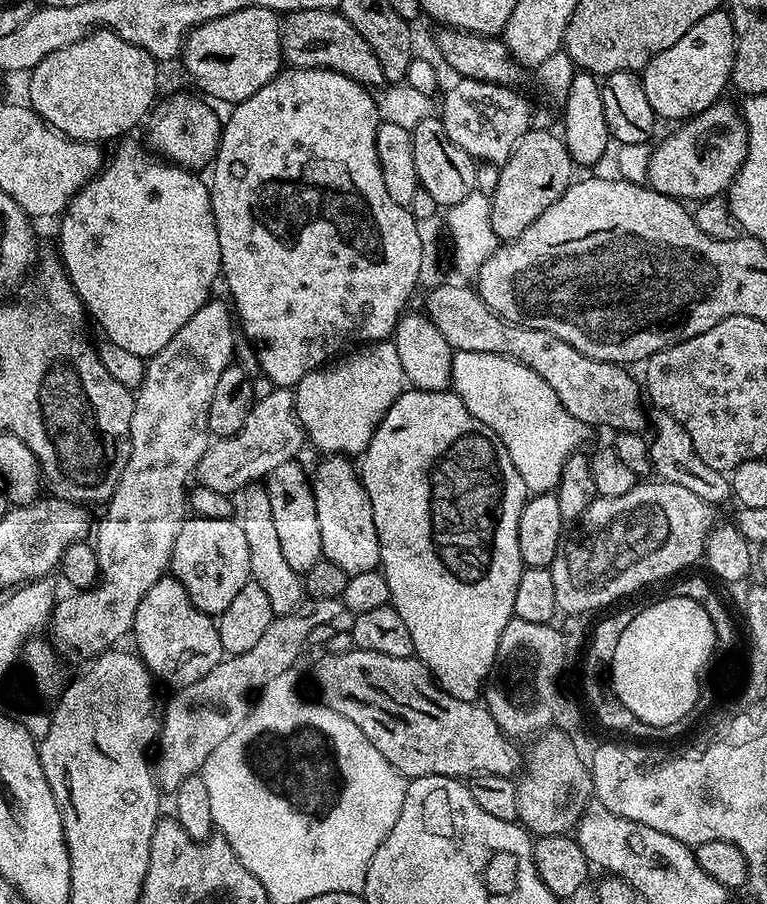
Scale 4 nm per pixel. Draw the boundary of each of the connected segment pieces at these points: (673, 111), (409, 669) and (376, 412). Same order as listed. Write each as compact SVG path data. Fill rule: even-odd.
M727 11L706 14L702 22L694 22L674 46L662 50L646 65L642 73L646 98L661 121L691 120L711 104L717 103L732 79L732 63L736 53L736 35Z
M355 650L348 653L324 654L316 664L316 684L320 687L322 703L350 718L384 758L401 776L503 776L515 777L522 768L522 752L516 749L511 739L501 732L487 708L471 700L454 698L447 690L437 684L432 671L422 661L407 656L390 658L390 654L374 654Z
M391 339L368 342L306 373L294 386L296 414L304 428L307 443L313 444L320 454L339 454L356 458L367 450L370 438L382 422L386 410L394 406L396 399L405 390L402 361L398 358L398 350L392 345Z

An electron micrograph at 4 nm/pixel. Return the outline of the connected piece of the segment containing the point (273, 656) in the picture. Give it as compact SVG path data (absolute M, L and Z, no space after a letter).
M340 598L305 599L290 614L273 618L254 650L228 656L220 660L210 674L198 678L198 682L175 689L168 705L163 705L158 747L154 752L156 782L161 789L175 794L186 778L199 773L206 758L210 758L210 754L214 754L214 750L218 750L218 746L222 746L222 742L226 742L226 738L230 738L230 734L246 722L254 703L253 697L260 689L274 682L278 674L286 674L297 667L296 659L306 648L310 630L314 626L335 625L336 619L345 612L343 599Z

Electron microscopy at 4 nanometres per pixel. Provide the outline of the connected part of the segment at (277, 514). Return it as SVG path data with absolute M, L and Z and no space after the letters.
M295 459L282 463L266 477L266 487L270 494L270 511L274 514L274 526L278 542L282 545L282 555L290 570L306 573L314 562L322 559L322 526L318 526L318 506L314 506L312 481L309 473L304 473L302 465Z

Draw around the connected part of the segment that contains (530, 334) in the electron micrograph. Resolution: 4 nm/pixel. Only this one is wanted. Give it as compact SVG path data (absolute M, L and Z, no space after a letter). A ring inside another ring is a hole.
M440 284L437 288L430 289L428 297L424 300L424 308L423 311L428 320L434 322L434 326L438 326L442 338L446 338L448 345L456 352L498 354L516 360L522 366L534 370L534 374L538 374L538 378L542 378L542 382L546 382L546 386L550 386L550 390L554 390L554 394L558 394L558 402L562 402L562 406L572 417L580 421L581 425L605 424L608 428L616 428L617 433L643 433L645 431L646 412L644 416L645 401L642 399L642 388L637 377L635 380L628 373L631 371L625 365L595 360L574 350L574 346L570 346L570 342L562 342L562 338L554 338L554 334L550 334L546 330L524 328L515 320L508 320L500 313L490 311L486 302L482 302L480 293L476 291L475 287L469 285L467 288L464 284Z

